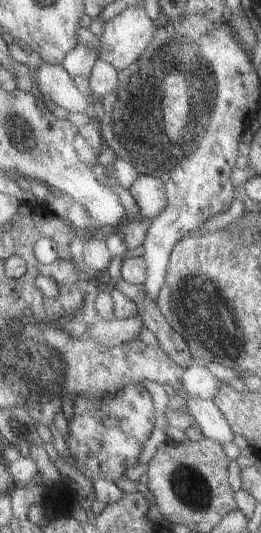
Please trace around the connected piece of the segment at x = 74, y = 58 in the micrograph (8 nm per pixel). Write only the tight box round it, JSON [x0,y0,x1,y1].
[62,42,100,98]

